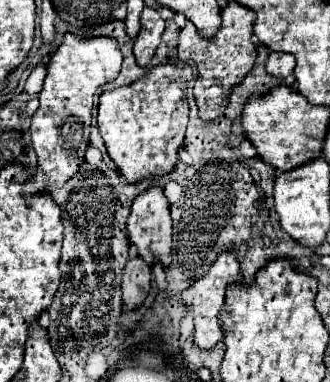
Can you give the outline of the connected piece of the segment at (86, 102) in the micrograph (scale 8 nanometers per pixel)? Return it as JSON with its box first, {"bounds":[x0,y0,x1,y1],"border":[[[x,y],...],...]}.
{"bounds":[30,34,122,194],"border":[[[66,34],[60,48],[50,56],[44,88],[38,94],[40,108],[32,116],[30,124],[32,146],[38,154],[38,168],[42,170],[42,176],[46,176],[42,188],[34,186],[34,194],[50,186],[62,186],[80,172],[90,136],[94,94],[100,86],[118,78],[120,66],[122,52],[112,38],[78,40],[76,36]]]}

